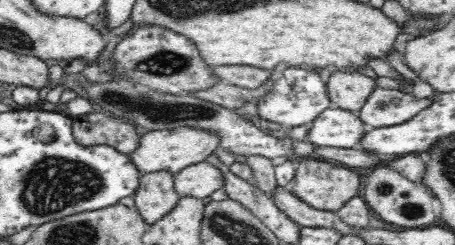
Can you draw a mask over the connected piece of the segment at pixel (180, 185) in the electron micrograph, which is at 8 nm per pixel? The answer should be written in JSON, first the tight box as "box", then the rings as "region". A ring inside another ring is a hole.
{"box":[174,160,225,199],"region":[[[207,160],[191,164],[174,175],[174,188],[181,197],[198,199],[211,196],[216,190],[224,188],[225,176],[220,166],[214,166]]]}

